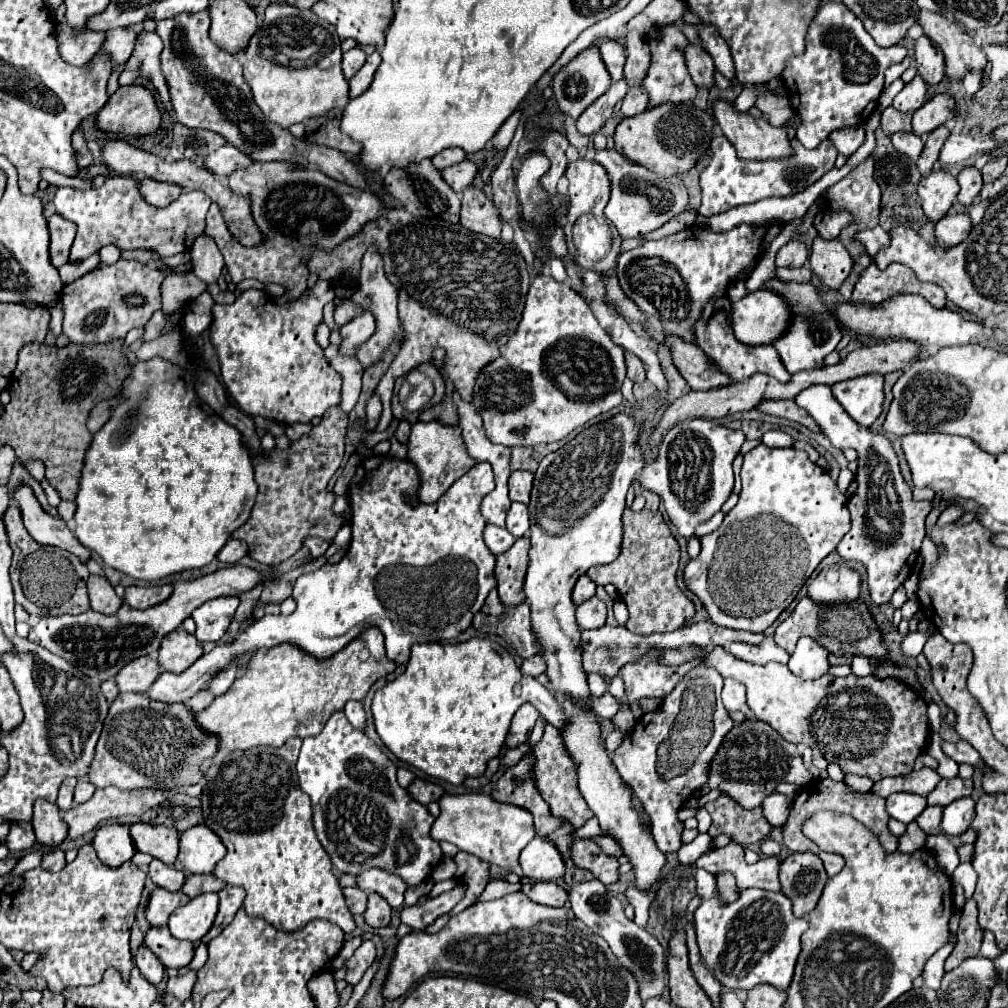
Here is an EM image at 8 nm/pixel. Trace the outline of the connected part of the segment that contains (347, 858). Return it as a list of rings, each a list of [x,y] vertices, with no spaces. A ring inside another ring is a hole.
[[[336,711],[328,719],[320,735],[304,739],[296,769],[300,777],[300,789],[312,799],[314,831],[338,873],[360,875],[360,871],[378,867],[400,875],[410,887],[416,887],[442,859],[440,845],[430,837],[434,817],[424,805],[408,797],[408,791],[402,789],[396,781],[396,765],[366,733],[354,729],[342,711]]]

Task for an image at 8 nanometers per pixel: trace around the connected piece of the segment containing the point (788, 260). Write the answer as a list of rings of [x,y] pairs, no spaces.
[[[792,239],[784,247],[780,247],[776,255],[778,267],[802,267],[808,261],[808,247],[804,241]]]

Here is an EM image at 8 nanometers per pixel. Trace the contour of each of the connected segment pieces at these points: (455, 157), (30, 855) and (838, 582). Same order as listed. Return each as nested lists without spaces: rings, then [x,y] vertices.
[[[450,147],[450,149],[444,149],[440,151],[438,155],[432,157],[432,165],[438,167],[438,171],[442,171],[444,167],[450,167],[450,165],[456,165],[460,161],[464,161],[464,151],[460,151],[458,147]]]
[[[32,850],[19,859],[19,862],[12,871],[12,876],[18,876],[27,870],[40,866],[43,853],[41,851]]]
[[[844,563],[824,567],[810,583],[808,595],[816,603],[854,601],[860,595],[860,575]]]

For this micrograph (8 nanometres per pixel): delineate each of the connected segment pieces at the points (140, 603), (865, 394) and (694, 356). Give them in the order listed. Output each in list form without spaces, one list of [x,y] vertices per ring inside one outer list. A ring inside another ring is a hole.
[[[172,585],[128,587],[124,601],[134,609],[146,609],[146,607],[154,607],[154,605],[166,601],[170,595],[172,595]]]
[[[862,375],[858,379],[836,383],[832,393],[856,423],[870,427],[882,413],[882,381],[880,375]]]
[[[666,333],[664,345],[670,347],[672,361],[692,391],[708,391],[710,387],[720,387],[730,383],[730,377],[720,373],[706,359],[704,351],[700,351],[700,347],[696,347],[694,343],[684,343],[684,339],[676,339],[676,335],[668,337]]]

